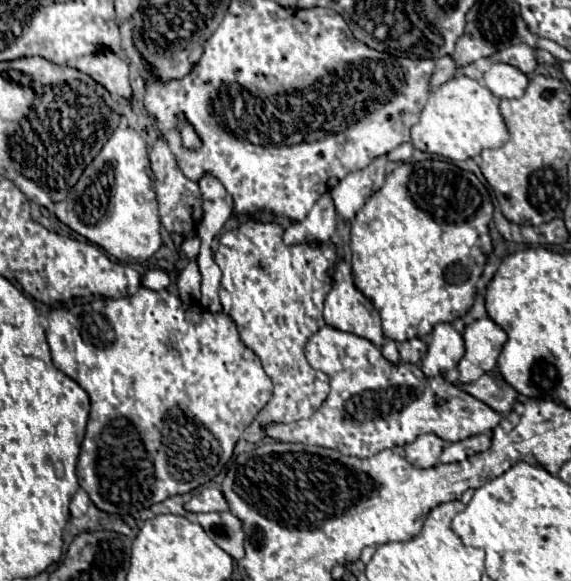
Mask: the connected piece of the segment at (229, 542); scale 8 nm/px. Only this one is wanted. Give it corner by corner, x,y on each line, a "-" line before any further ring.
197,513
199,525
205,529
205,533
223,549
227,551
235,561
245,555
243,551
243,525
241,521
229,513

